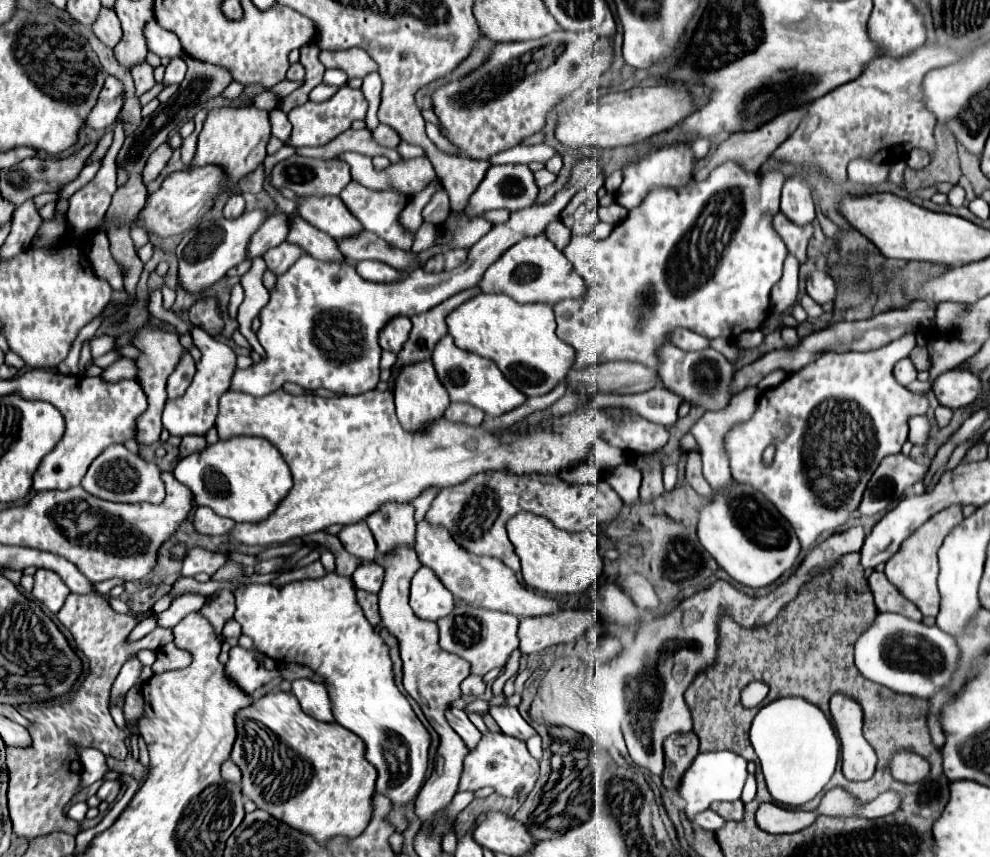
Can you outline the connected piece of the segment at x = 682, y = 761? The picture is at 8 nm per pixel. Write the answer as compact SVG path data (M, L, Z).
M693 732L671 734L665 740L665 772L663 784L667 790L677 790L683 774L699 754L699 738Z

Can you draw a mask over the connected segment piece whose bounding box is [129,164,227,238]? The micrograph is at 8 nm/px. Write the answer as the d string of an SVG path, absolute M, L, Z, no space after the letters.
M207 164L207 166L193 166L193 168L183 168L179 172L169 174L161 188L153 194L147 196L147 204L143 210L137 214L135 220L131 220L129 228L137 226L143 228L149 234L157 234L161 238L167 236L177 236L187 230L191 230L215 204L217 196L223 192L223 182L225 182L223 168L217 164Z

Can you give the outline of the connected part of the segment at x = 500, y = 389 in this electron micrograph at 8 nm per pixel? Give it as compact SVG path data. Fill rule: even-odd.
M449 334L443 336L435 344L431 360L433 360L433 366L437 370L441 384L449 392L451 402L471 404L475 408L481 408L487 416L503 416L503 414L519 408L527 400L527 396L523 396L523 392L517 392L517 388L511 386L511 382L501 374L501 370L497 368L497 364L493 360L457 348Z

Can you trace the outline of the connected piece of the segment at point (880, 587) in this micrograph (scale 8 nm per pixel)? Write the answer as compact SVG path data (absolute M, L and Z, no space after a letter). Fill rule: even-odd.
M873 572L869 576L869 586L875 596L875 604L877 604L879 612L893 612L893 614L911 618L915 622L921 622L923 616L921 616L919 608L915 608L915 604L905 600L901 596L901 592L887 580L887 576L883 572Z

